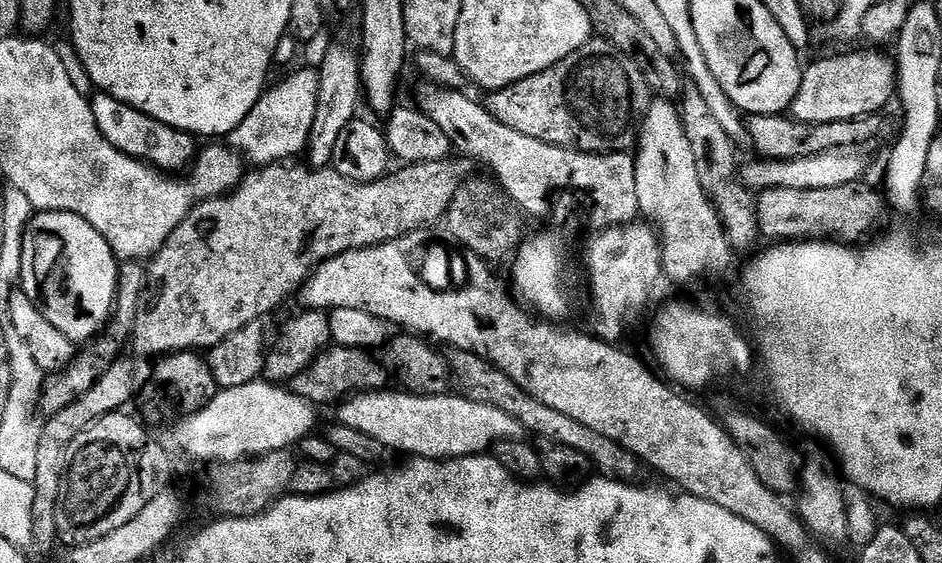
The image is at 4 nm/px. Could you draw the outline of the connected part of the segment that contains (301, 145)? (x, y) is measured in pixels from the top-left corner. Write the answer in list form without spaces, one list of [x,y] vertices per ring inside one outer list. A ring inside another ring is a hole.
[[[312,68],[312,70],[300,70],[273,89],[271,87],[255,104],[254,110],[228,137],[229,147],[241,152],[250,162],[252,160],[258,166],[283,163],[295,159],[299,153],[301,155],[308,147],[310,130],[313,129],[320,86],[319,71]]]

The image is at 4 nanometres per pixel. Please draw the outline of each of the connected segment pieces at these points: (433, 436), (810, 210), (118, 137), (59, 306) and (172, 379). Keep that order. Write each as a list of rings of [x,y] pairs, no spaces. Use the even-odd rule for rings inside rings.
[[[377,390],[353,395],[339,405],[339,423],[352,427],[362,434],[378,438],[397,454],[408,458],[421,460],[457,460],[463,456],[478,456],[495,449],[502,440],[521,439],[522,429],[510,414],[498,410],[494,406],[486,406],[482,402],[468,400],[463,394],[449,394],[446,396],[418,396],[407,390],[392,392],[393,390]]]
[[[868,182],[834,186],[830,190],[763,189],[756,196],[760,233],[763,237],[769,236],[772,242],[826,240],[849,246],[859,245],[873,235],[871,232],[879,226],[884,216],[886,200],[877,192]]]
[[[97,91],[91,97],[90,103],[94,122],[102,138],[106,138],[106,142],[110,142],[110,146],[114,146],[122,154],[142,160],[165,174],[183,173],[195,161],[198,155],[198,140],[192,133],[178,130],[166,122],[158,122],[150,118],[150,114],[142,114],[142,110],[134,110],[134,106],[118,102],[118,98],[105,92]]]
[[[37,211],[33,215],[24,232],[22,276],[40,283],[38,300],[44,317],[77,346],[94,339],[108,315],[109,320],[113,315],[120,282],[117,258],[106,238],[78,214]]]
[[[199,351],[173,352],[159,357],[151,369],[148,382],[142,389],[144,412],[156,420],[179,422],[206,407],[216,397],[217,391],[215,375]]]

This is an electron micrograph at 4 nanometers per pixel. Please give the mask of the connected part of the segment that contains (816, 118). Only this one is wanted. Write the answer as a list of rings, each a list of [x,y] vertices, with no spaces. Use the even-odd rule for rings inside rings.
[[[872,50],[876,52],[852,52],[849,56],[828,56],[825,60],[816,60],[812,65],[805,67],[803,69],[801,78],[800,78],[800,89],[798,90],[798,94],[794,98],[794,102],[792,103],[790,112],[795,119],[801,120],[802,122],[806,122],[807,124],[821,124],[822,122],[842,122],[843,120],[853,120],[854,118],[858,118],[859,116],[875,116],[877,114],[883,113],[885,110],[884,107],[887,106],[888,103],[892,100],[892,95],[896,92],[896,72],[898,76],[898,64],[895,59],[891,56],[883,56],[883,51],[880,50]]]

